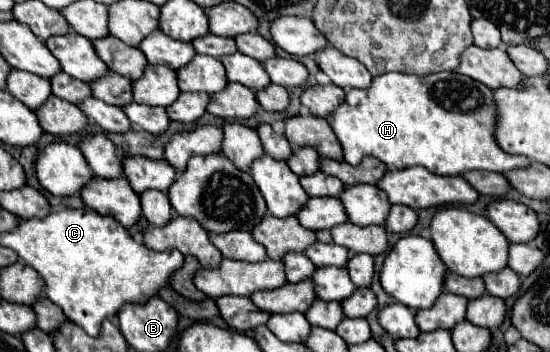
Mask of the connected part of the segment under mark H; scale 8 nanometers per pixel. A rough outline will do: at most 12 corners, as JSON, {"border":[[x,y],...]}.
{"border":[[383,73],[331,115],[345,161],[435,175],[531,165],[493,91]]}

